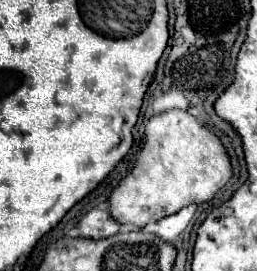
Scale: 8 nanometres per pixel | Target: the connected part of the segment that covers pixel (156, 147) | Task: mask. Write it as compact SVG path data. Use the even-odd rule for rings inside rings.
M172 109L148 121L142 153L134 169L112 191L110 213L122 225L144 227L186 205L210 201L230 177L232 165L220 137L188 111Z

